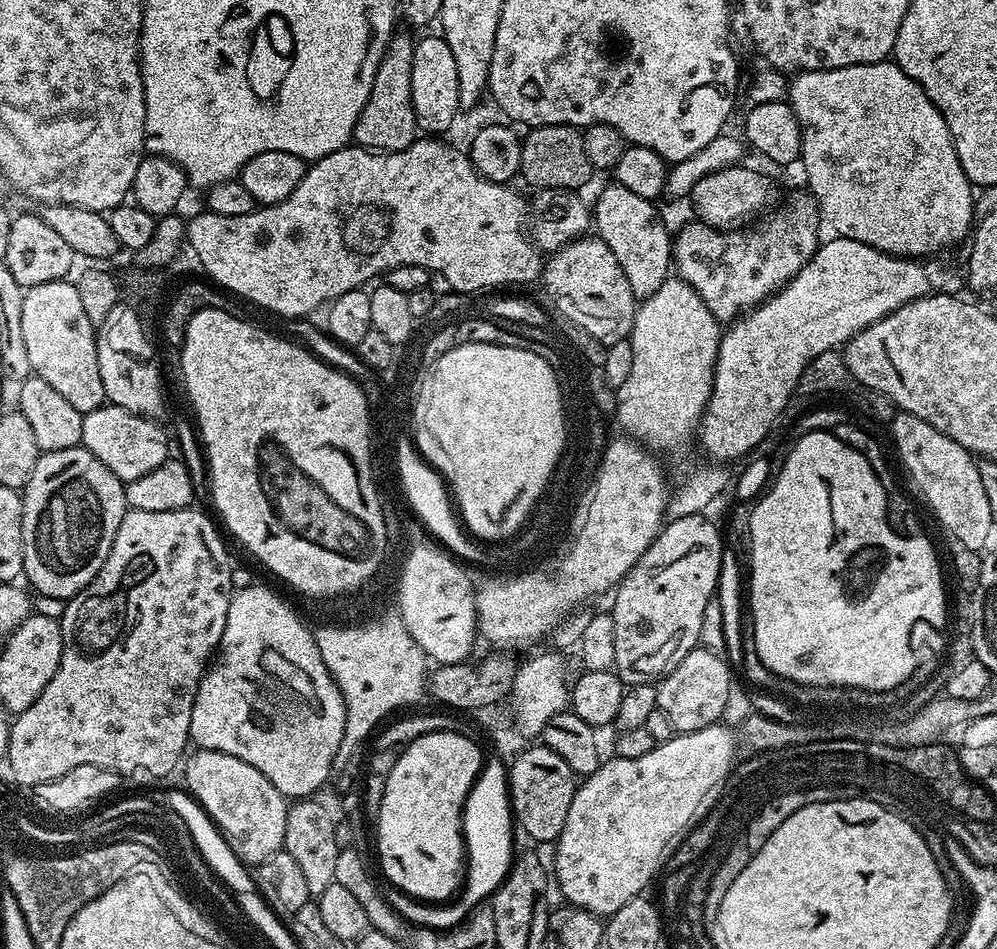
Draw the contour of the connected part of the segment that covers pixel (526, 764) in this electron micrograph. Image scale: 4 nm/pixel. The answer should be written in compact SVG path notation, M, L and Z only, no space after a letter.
M528 746L524 753L507 769L508 794L510 807L515 823L532 840L548 840L555 842L562 834L562 826L566 826L566 814L570 814L570 802L578 787L578 780L554 754L554 750L543 746Z

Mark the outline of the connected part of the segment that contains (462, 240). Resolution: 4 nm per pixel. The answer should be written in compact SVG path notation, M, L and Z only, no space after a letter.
M417 138L406 150L397 152L373 152L370 148L349 146L339 148L334 154L323 156L315 161L305 171L302 182L286 198L277 204L253 207L252 211L237 216L226 214L214 214L207 210L201 210L193 220L189 219L186 224L186 244L190 249L196 251L200 264L209 272L211 283L227 290L233 297L241 296L276 316L290 316L289 318L308 318L315 308L323 309L329 302L336 300L342 294L346 294L355 288L364 288L367 280L375 281L383 277L394 266L422 266L429 273L441 276L458 294L465 294L469 288L479 288L484 284L499 284L502 282L514 282L517 286L532 284L541 279L542 276L542 252L537 248L526 221L530 216L530 204L527 199L523 200L518 193L512 189L511 183L499 184L490 182L479 172L471 160L468 159L467 151L455 148L452 144L443 144L440 138Z

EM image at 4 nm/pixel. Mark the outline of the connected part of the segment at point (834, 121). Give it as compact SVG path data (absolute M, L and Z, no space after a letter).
M891 59L879 60L873 64L795 73L786 88L786 100L792 105L800 123L799 163L804 164L804 176L808 179L807 191L816 199L816 207L820 209L823 223L827 227L829 224L835 235L845 236L854 242L862 242L891 256L909 258L935 257L943 248L948 248L951 244L958 243L964 235L964 239L969 235L974 224L974 186L966 178L962 170L962 162L958 162L958 154L954 150L950 130L942 114L934 106L934 102L930 102L930 98L922 90L922 86L911 80Z

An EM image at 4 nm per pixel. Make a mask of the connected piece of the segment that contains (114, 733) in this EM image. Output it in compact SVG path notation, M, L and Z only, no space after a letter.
M193 506L165 512L133 508L125 512L122 526L118 526L118 534L114 534L114 542L110 546L106 562L100 567L95 578L65 603L64 612L59 618L62 630L62 658L58 662L58 670L54 670L54 678L46 682L46 690L38 694L36 701L11 721L6 764L12 771L13 778L22 787L35 789L38 784L62 778L82 766L94 766L97 770L107 770L109 773L121 772L124 776L132 776L135 772L149 772L156 780L181 767L186 756L184 747L189 747L190 744L190 710L194 710L194 698L198 694L200 679L208 671L210 661L219 649L234 591L232 560L228 557L228 548L224 545L223 538L220 537L221 529L216 529L211 518L206 513L199 512L198 508Z

